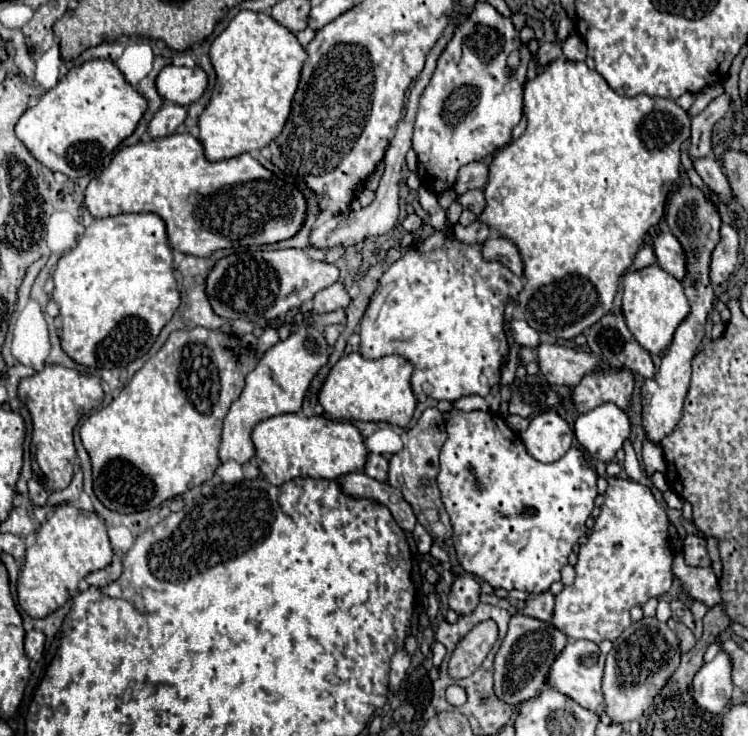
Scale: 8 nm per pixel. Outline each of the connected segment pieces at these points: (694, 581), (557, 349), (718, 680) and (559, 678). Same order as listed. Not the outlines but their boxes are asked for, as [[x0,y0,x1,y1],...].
[[672,553,722,607],[536,343,606,385],[692,651,732,713],[546,639,604,713]]

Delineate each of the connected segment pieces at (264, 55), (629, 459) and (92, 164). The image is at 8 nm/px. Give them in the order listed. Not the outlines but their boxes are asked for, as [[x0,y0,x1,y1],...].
[[198,11,308,161],[624,441,642,471],[16,59,146,177]]

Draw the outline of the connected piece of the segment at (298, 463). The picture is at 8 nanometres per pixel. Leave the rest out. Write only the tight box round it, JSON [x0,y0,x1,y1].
[252,413,368,485]

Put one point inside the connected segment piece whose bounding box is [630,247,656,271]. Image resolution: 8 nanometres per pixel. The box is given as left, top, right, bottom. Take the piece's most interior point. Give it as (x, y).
(645, 257)

